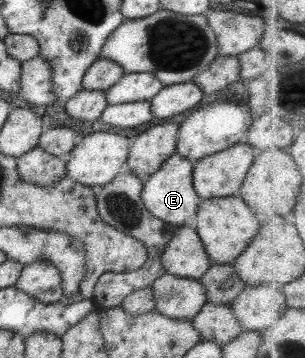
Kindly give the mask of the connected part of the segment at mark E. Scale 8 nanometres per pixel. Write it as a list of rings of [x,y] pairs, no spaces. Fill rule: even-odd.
[[[177,153],[171,154],[161,167],[142,183],[140,201],[153,217],[172,226],[183,226],[187,217],[193,218],[201,201],[192,187],[192,163]]]

